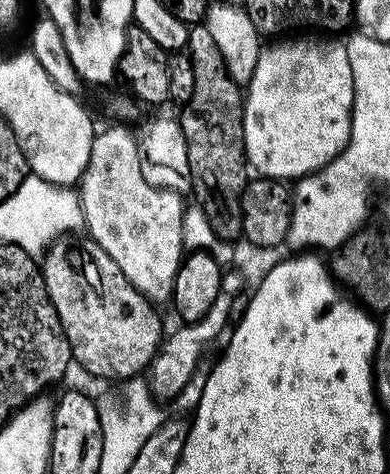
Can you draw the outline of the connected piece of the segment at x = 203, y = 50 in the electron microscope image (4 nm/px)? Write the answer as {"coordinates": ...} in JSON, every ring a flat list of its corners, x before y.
{"coordinates":[[207,25,190,27,185,50,191,56,195,84,193,96,182,107,183,115,178,115,177,121,188,149,190,193,195,196,194,205,203,210,216,239,231,244,235,242,234,238,243,238,243,213,239,202,249,181,249,163,243,143,245,94,240,83,229,76,225,56,221,56,221,48,217,48]]}

